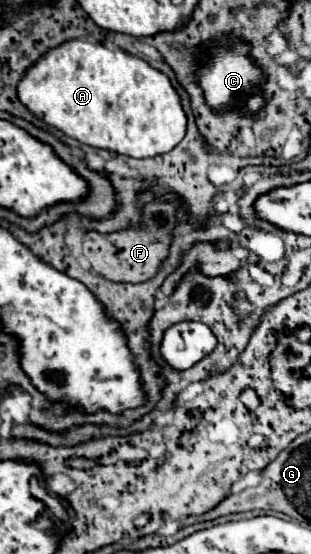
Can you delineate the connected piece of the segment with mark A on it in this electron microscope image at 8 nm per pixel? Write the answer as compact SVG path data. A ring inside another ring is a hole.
M80 39L66 41L44 53L38 61L28 67L24 79L18 83L18 99L24 103L32 115L42 119L44 123L56 127L64 135L78 139L90 147L108 149L126 157L156 157L172 151L186 133L186 115L180 105L178 93L172 89L170 79L160 71L152 71L146 61L126 53L126 51L110 51L100 43L88 43Z

